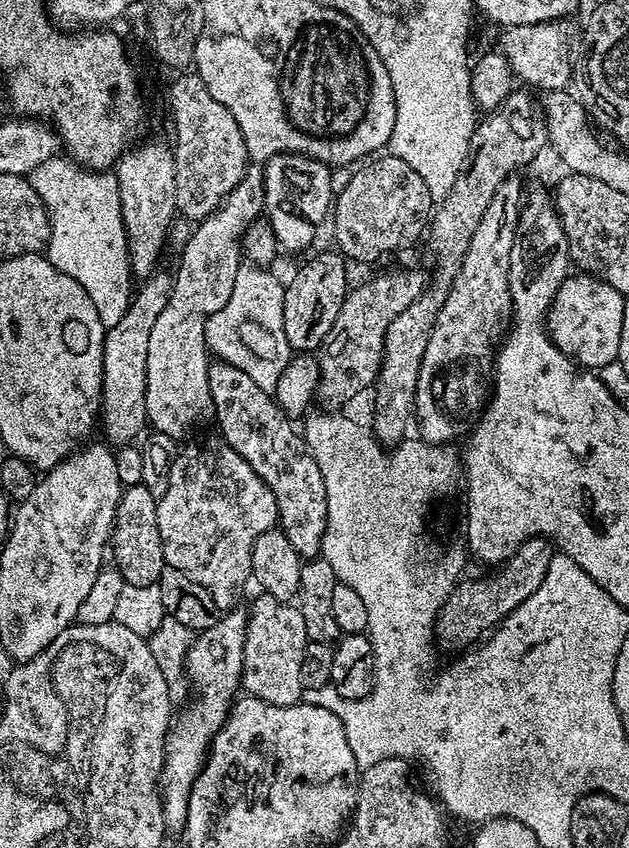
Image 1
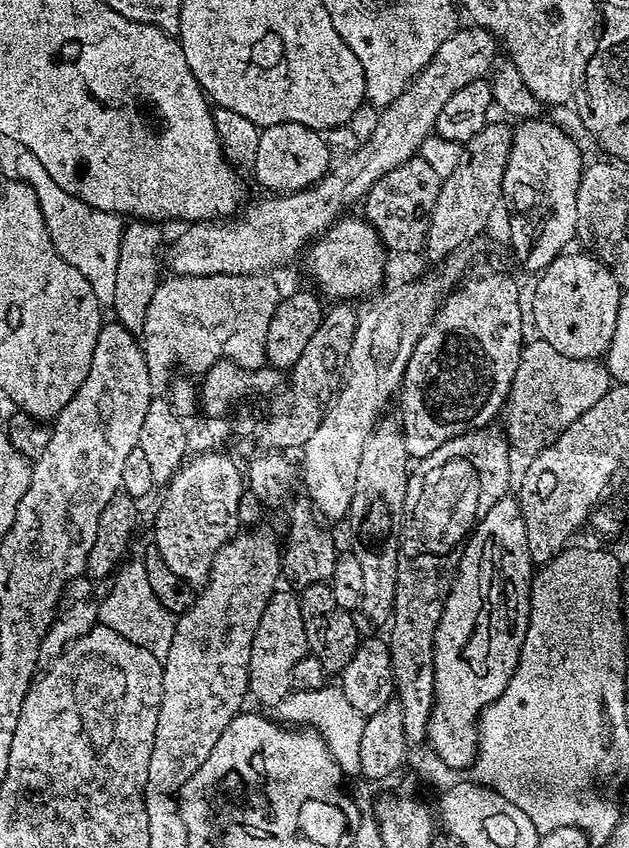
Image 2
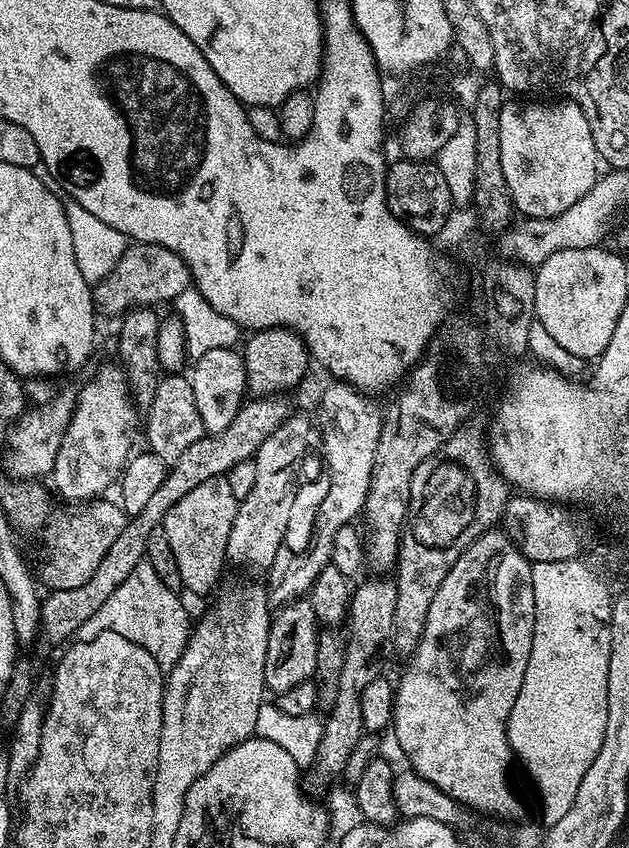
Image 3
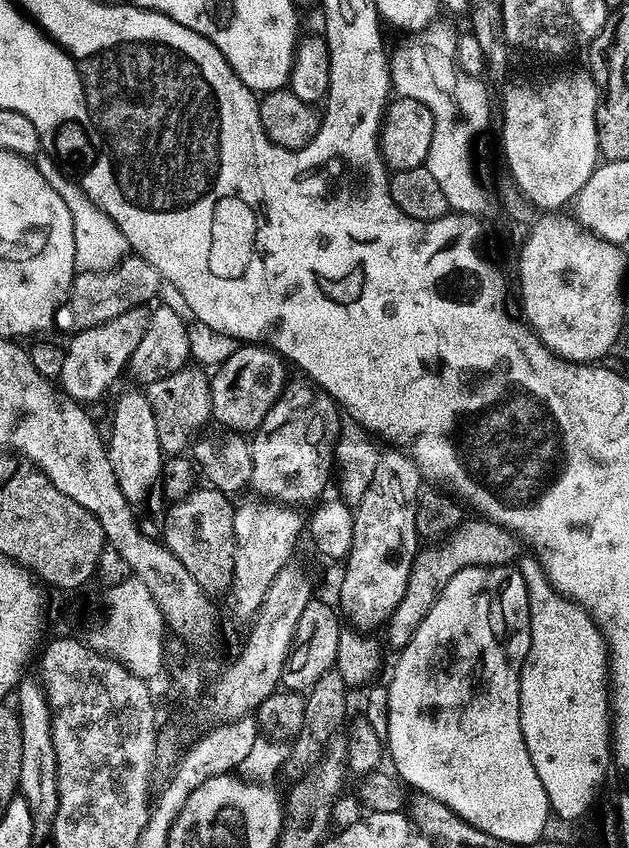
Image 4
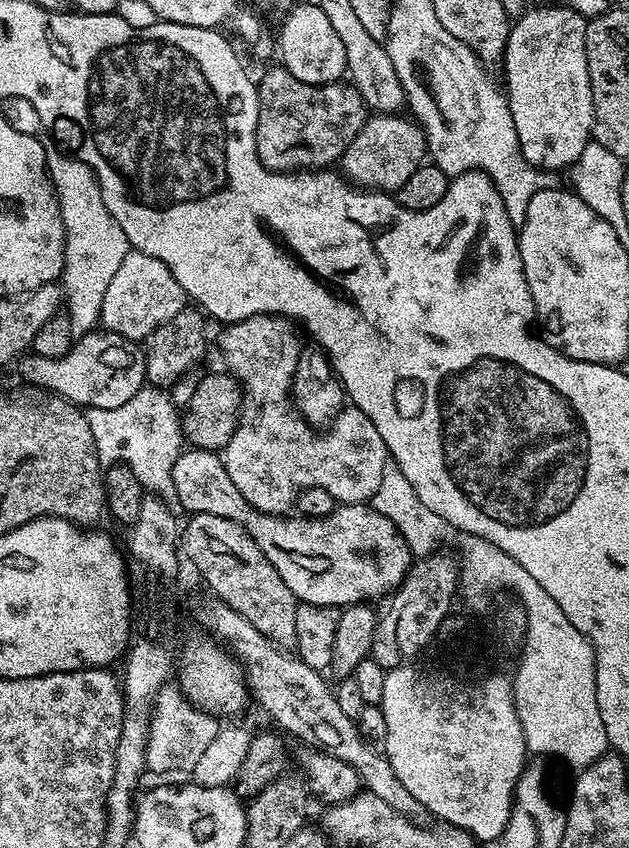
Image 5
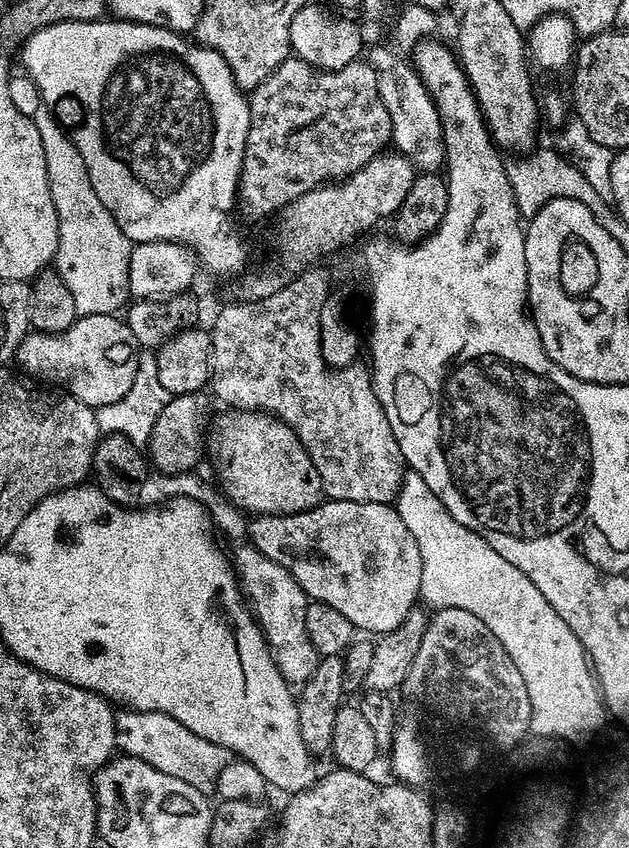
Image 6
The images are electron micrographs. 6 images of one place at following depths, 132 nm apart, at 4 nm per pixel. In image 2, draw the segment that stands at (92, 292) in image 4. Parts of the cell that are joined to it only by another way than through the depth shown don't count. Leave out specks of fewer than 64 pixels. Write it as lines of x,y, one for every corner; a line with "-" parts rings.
457,27
456,31
446,38
446,42
442,42
442,46
438,46
432,61
412,79
412,83
398,98
394,98
394,102
390,102
387,108
379,113
380,117
377,118
376,125
373,126
372,133
368,136
368,141
357,152
350,153
345,158
344,164
333,163
330,171
317,184
311,184
303,192
265,195
265,200
260,200
257,204
250,205
248,209
246,209
247,207
243,209
243,212
245,211
244,220
224,218
219,222
189,223
185,227
188,229
172,245
167,245
166,254
168,250
168,264
172,267
171,271
177,276
213,276
214,274
254,276
271,273
273,271
271,268
280,268
283,264
290,263
300,251
301,255
313,237
327,232
332,227
334,218
343,213
340,211
347,204
352,204
355,200
363,201
378,178
390,174
390,170
402,166
402,162
411,160
419,153
422,142
433,135
438,122
438,114
441,114
442,108
446,106
446,102
450,101
452,94
457,94
458,90
466,86
467,83
483,80
491,73
492,66
498,59
496,37
491,36
485,28
467,27

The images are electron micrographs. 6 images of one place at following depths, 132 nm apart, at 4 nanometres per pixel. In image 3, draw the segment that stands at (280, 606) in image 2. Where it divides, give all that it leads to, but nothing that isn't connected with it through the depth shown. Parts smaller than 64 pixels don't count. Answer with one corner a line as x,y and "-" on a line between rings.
307,598
293,600
272,616
264,667
264,682
269,693
285,692
290,690
290,686
298,686
298,682
306,682
315,677
319,637
318,621

